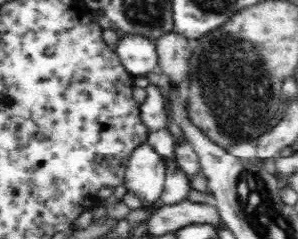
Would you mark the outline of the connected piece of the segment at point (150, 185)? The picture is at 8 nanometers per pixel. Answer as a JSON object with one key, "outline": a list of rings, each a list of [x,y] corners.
{"outline":[[[148,143],[137,147],[126,164],[123,185],[141,200],[141,208],[151,208],[165,189],[165,159]]]}

